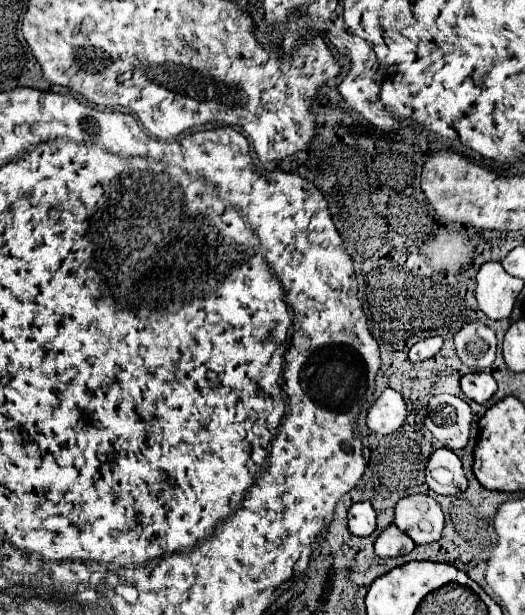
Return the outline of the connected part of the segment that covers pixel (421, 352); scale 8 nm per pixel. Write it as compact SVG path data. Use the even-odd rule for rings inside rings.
M441 337L423 339L423 341L415 343L415 345L409 349L409 359L411 359L411 361L427 361L427 359L435 357L435 353L441 349L441 343L443 343Z

